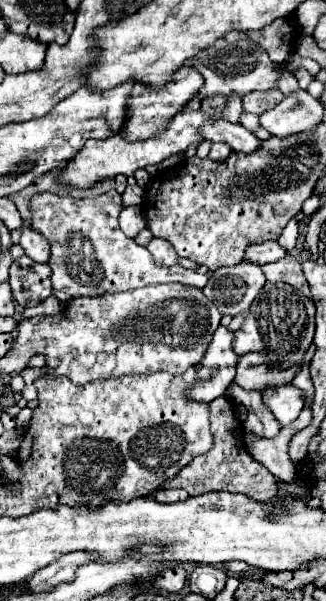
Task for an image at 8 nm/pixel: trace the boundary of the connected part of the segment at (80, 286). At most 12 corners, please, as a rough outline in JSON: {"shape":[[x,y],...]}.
{"shape":[[32,196],[52,286],[102,296],[148,284],[204,288],[156,266],[120,226],[122,196]]}

